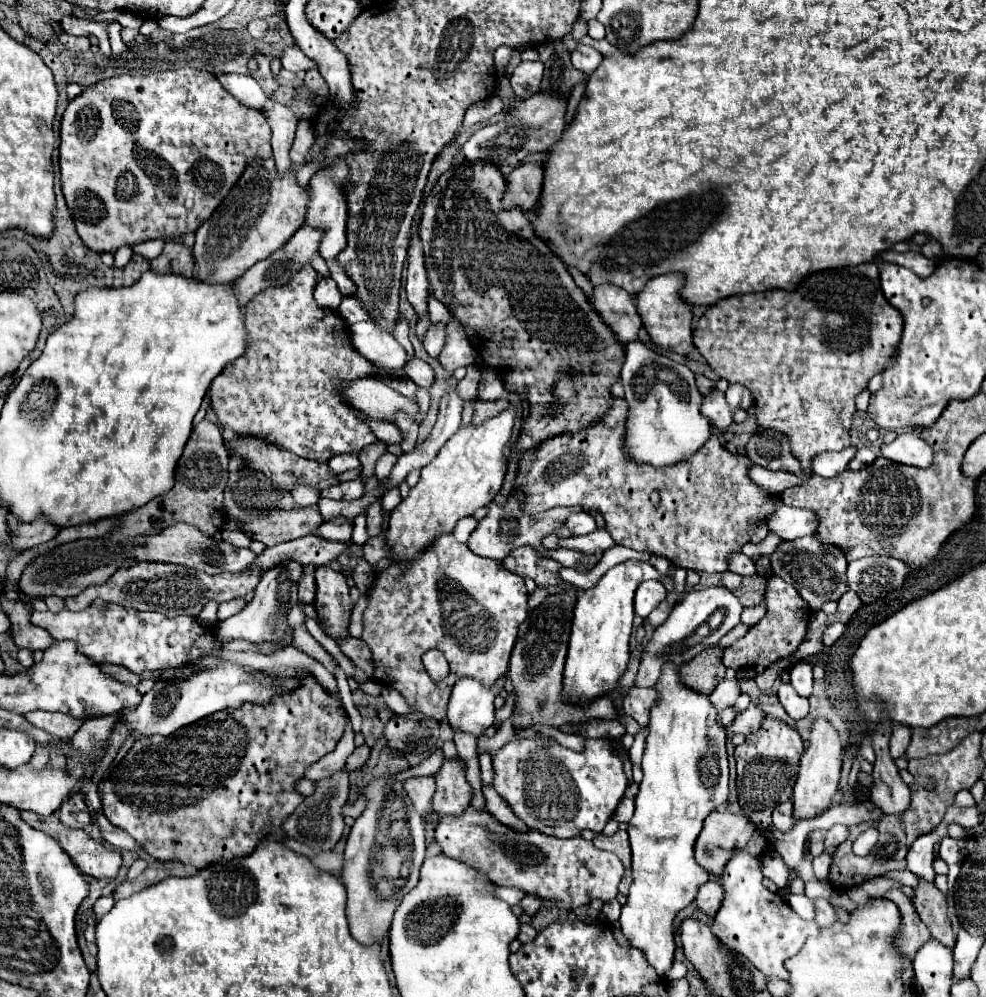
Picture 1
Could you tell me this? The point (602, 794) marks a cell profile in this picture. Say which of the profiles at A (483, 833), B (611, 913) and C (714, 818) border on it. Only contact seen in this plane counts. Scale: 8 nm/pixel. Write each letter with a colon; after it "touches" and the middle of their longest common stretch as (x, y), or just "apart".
A: touches (553, 835)
B: apart
C: apart

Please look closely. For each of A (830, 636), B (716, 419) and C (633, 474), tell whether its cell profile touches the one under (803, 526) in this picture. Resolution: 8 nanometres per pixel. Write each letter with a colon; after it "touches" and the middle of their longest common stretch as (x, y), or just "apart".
A: apart
B: apart
C: touches (774, 508)

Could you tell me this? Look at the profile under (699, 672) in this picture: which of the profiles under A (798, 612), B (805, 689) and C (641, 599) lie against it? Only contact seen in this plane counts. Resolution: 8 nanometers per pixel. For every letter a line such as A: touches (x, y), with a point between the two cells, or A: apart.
A: touches (722, 660)
B: apart
C: apart

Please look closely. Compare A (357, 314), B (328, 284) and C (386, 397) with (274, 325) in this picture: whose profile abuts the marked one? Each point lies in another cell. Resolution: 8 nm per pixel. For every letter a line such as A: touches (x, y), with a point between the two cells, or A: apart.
A: touches (342, 317)
B: touches (318, 302)
C: touches (353, 381)

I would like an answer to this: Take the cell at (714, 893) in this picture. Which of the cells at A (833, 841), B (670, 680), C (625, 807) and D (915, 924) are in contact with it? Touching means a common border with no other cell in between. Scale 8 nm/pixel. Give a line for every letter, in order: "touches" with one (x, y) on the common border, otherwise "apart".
A: apart
B: touches (698, 888)
C: apart
D: apart

